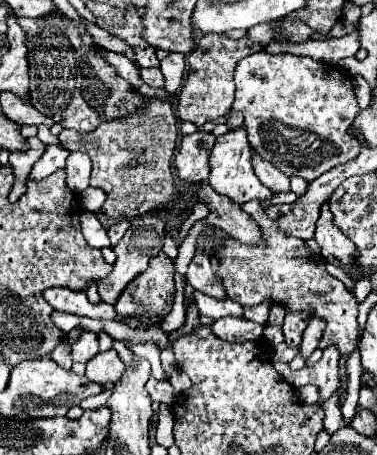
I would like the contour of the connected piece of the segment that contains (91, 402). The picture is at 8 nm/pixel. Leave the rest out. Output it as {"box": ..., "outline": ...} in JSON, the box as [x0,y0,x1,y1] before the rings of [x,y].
{"box":[81,387,113,409],"outline":[[[105,387],[99,395],[93,395],[93,397],[87,397],[85,401],[81,401],[81,407],[83,409],[97,409],[101,405],[105,405],[105,401],[109,399],[109,393],[113,393],[111,387]]]}

